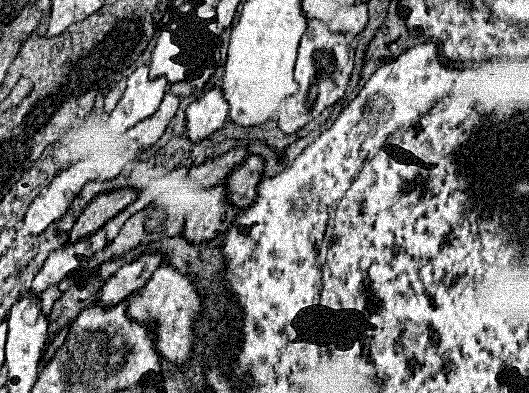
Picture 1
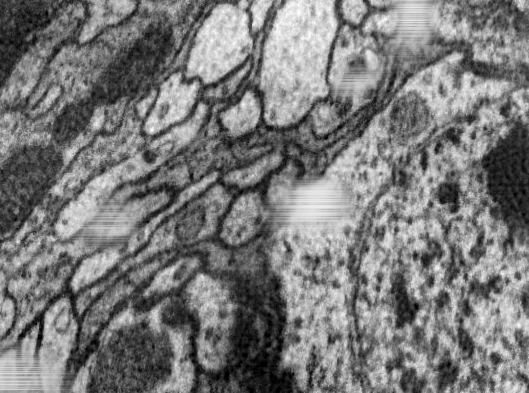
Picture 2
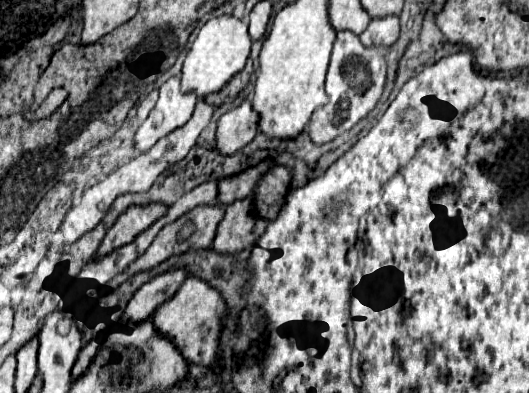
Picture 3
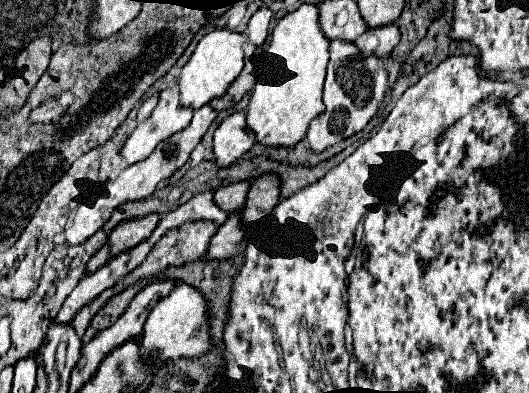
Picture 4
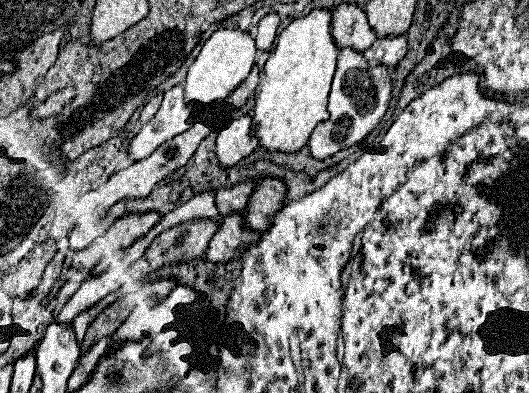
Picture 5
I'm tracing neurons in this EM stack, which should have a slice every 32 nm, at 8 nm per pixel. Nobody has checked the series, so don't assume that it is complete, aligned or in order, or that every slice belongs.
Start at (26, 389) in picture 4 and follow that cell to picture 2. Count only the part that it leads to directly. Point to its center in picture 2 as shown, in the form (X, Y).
(28, 348)

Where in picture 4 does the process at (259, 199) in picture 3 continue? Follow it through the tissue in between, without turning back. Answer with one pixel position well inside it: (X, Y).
(264, 194)

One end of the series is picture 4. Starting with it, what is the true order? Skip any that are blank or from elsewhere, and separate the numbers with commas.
4, 5, 3, 1, 2

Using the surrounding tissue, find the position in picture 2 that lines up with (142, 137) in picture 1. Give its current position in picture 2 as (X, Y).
(174, 145)

